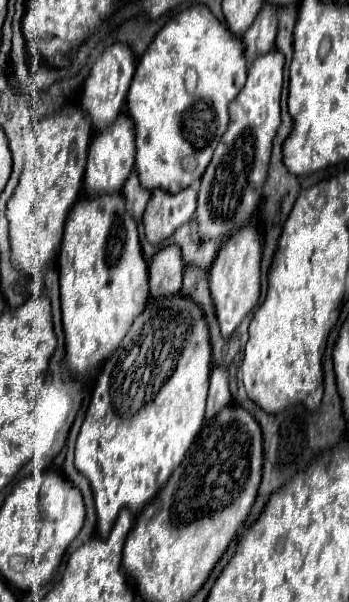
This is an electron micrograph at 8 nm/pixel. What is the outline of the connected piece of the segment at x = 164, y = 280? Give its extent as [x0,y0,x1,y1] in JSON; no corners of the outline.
[150,245,184,297]

